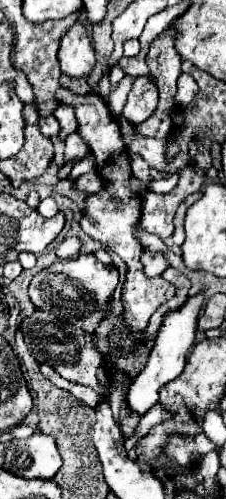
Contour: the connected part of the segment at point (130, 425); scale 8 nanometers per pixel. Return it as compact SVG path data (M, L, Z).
M124 397L122 407L120 407L120 419L118 419L118 423L120 423L120 431L124 433L126 439L136 431L138 421L140 421L140 415L130 415L130 409L126 407L126 397Z

